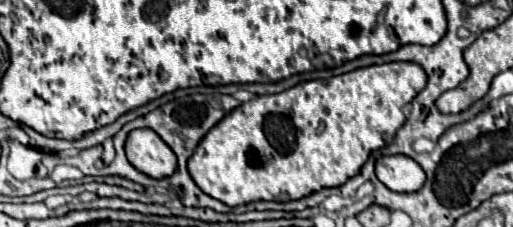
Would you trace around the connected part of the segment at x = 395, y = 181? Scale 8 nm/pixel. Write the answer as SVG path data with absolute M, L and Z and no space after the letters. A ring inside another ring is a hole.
M406 155L380 157L376 161L376 177L396 193L416 193L426 181L422 167Z

